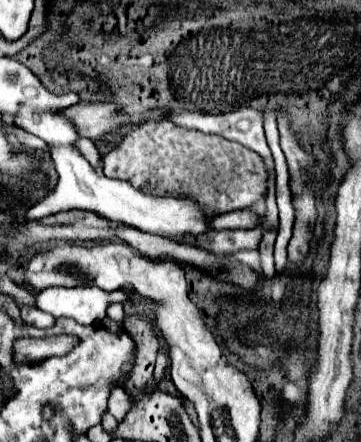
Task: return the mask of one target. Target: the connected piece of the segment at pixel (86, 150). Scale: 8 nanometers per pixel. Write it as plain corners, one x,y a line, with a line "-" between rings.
80,138
76,143
79,152
90,161
90,165
100,173
102,171
102,163
100,163
100,155
91,139

